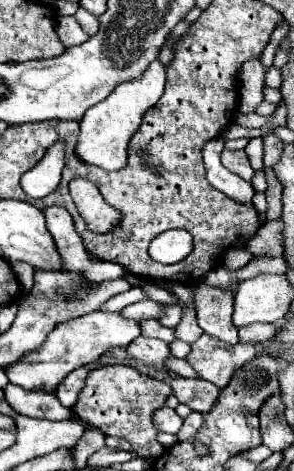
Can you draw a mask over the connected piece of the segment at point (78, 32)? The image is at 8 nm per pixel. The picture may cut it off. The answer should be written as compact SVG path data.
M58 17L58 37L66 47L74 47L90 39L76 17Z

